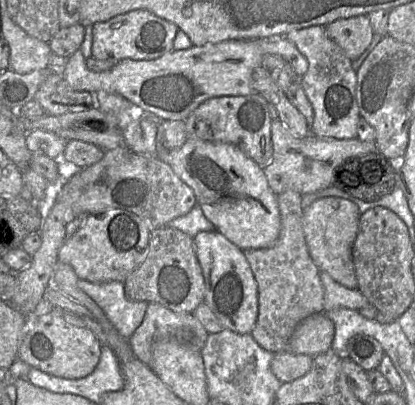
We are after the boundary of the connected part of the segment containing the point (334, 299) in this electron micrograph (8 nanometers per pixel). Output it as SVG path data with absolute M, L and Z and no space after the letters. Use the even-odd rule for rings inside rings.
M320 272L319 278L324 288L323 311L347 308L360 310L369 303L357 289L346 288L334 281L327 273Z

